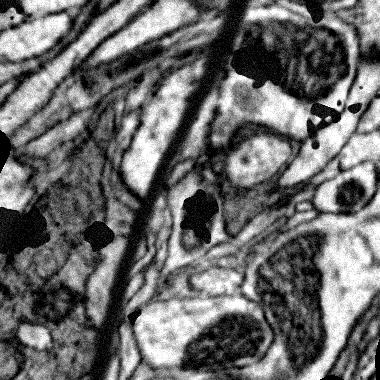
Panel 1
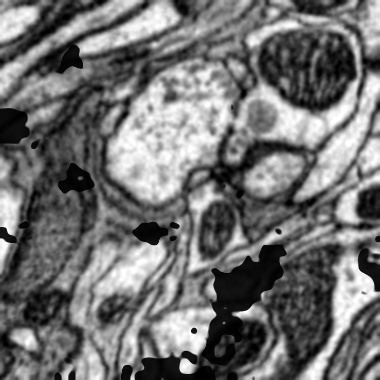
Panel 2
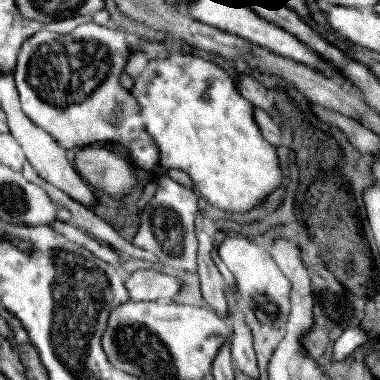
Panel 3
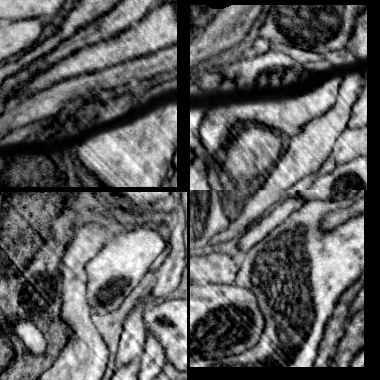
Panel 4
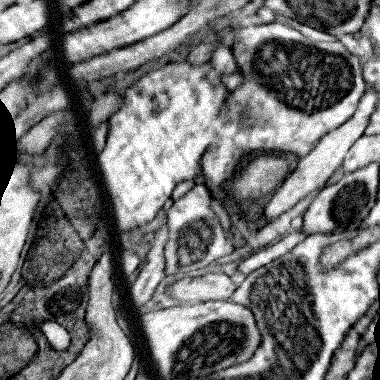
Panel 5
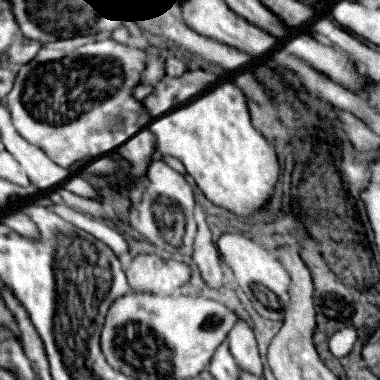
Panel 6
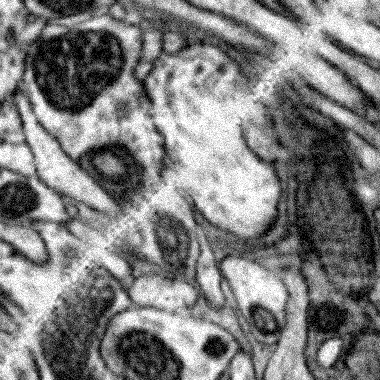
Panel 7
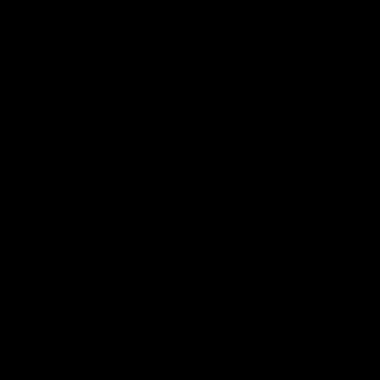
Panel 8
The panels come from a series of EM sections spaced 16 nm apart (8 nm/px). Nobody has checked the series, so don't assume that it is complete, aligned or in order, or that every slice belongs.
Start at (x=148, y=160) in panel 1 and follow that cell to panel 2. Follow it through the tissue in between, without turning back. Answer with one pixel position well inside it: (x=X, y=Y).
(x=184, y=109)

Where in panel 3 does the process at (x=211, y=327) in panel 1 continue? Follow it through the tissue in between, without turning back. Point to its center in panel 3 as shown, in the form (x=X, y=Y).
(x=163, y=341)

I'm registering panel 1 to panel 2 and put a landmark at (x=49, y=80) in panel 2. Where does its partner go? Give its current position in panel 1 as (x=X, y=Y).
(x=74, y=93)

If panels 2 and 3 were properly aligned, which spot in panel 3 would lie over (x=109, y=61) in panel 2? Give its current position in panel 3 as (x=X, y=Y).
(x=268, y=59)

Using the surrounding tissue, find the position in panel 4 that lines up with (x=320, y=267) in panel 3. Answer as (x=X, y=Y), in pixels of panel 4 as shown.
(x=51, y=244)

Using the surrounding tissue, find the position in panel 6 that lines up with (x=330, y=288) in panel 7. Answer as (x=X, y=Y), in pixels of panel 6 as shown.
(x=334, y=279)

